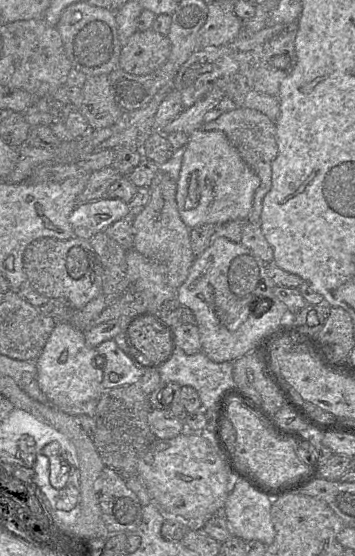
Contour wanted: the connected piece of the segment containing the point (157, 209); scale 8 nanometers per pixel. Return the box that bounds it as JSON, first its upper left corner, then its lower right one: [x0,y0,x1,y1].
[131,170,196,290]

